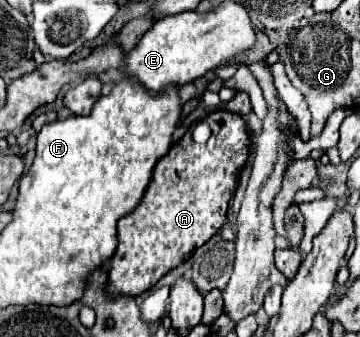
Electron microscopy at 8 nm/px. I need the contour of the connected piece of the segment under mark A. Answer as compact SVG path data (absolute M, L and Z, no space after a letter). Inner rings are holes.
M215 110L205 116L205 122L211 126L213 134L207 144L197 144L191 138L191 130L175 142L167 156L163 156L153 172L153 180L141 200L141 204L119 220L119 246L111 258L109 270L109 294L129 294L139 296L153 288L169 270L183 264L199 246L203 246L227 220L227 208L237 190L239 172L245 168L251 154L251 136L241 114L229 110Z

